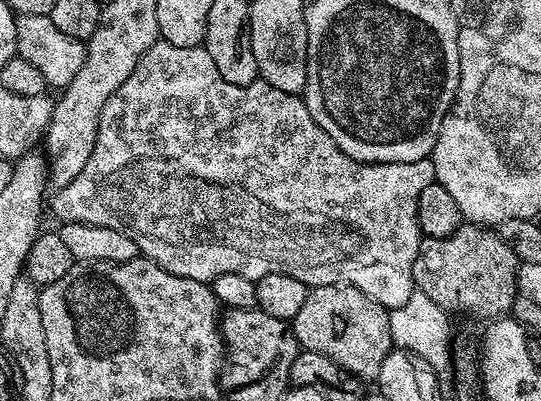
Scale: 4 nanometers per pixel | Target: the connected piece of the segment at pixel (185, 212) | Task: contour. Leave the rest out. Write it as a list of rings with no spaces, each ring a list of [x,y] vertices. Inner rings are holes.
[[[159,41],[148,49],[148,53],[144,53],[144,57],[140,57],[128,81],[124,81],[124,85],[120,85],[120,89],[108,97],[108,105],[104,105],[104,113],[100,113],[92,157],[88,157],[88,165],[76,173],[74,180],[55,194],[58,196],[54,199],[54,211],[62,223],[87,223],[122,230],[125,235],[132,237],[132,241],[136,241],[139,252],[145,258],[158,263],[168,273],[185,279],[209,284],[224,273],[240,273],[240,277],[255,281],[268,273],[284,273],[296,277],[296,281],[304,281],[310,289],[347,283],[368,293],[368,297],[375,299],[381,307],[393,309],[404,305],[404,301],[408,301],[416,290],[414,262],[424,242],[418,224],[418,198],[433,182],[433,158],[407,163],[356,161],[348,157],[348,153],[344,153],[340,145],[336,145],[336,141],[332,141],[332,137],[320,129],[320,125],[316,125],[312,113],[308,113],[305,102],[299,96],[289,95],[261,81],[249,83],[246,87],[232,85],[232,81],[224,81],[224,77],[220,77],[220,69],[216,69],[216,61],[212,61],[205,46],[177,47]]]

